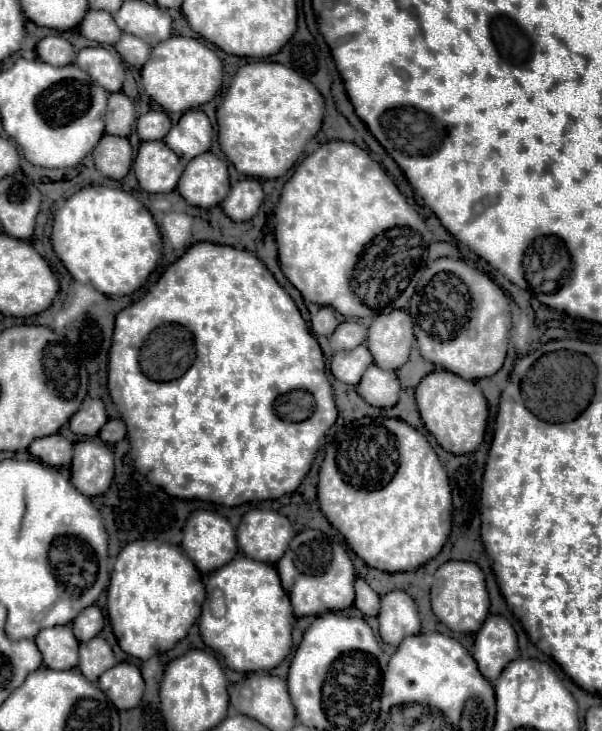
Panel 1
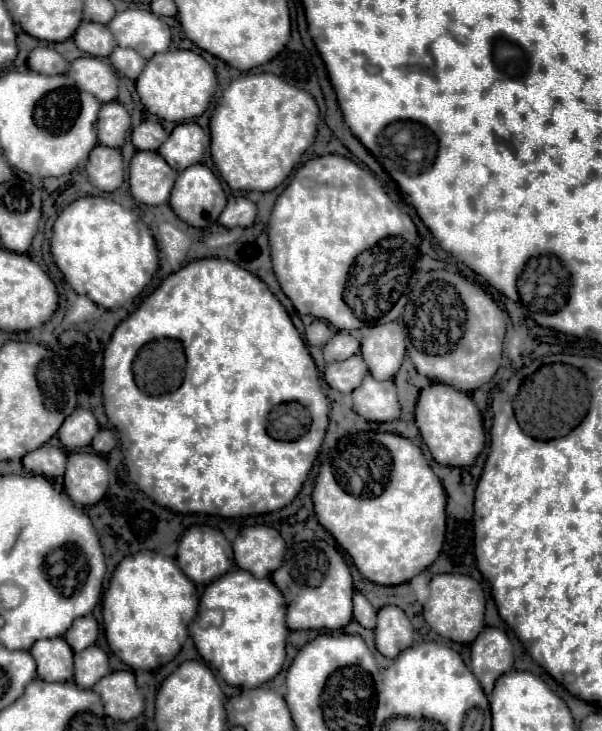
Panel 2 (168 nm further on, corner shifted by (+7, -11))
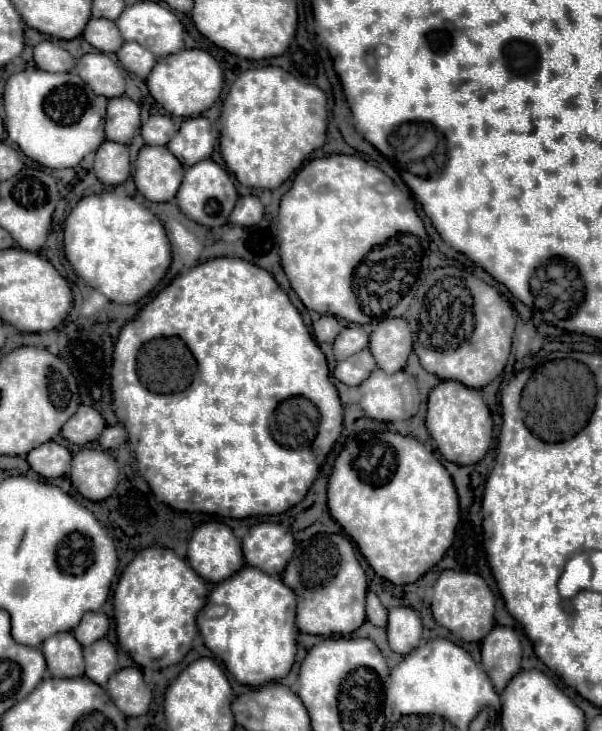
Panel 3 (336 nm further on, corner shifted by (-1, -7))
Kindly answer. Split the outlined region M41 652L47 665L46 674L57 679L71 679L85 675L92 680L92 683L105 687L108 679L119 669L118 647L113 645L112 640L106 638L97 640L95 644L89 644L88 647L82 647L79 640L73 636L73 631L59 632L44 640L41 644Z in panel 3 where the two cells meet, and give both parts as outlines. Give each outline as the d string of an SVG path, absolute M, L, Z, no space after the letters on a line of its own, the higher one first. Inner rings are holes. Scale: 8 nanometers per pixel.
M59 632L41 644L47 665L46 674L57 679L78 678L85 675L83 647L71 632Z
M106 638L83 647L85 676L92 680L92 683L105 687L108 679L119 669L117 653L118 647Z

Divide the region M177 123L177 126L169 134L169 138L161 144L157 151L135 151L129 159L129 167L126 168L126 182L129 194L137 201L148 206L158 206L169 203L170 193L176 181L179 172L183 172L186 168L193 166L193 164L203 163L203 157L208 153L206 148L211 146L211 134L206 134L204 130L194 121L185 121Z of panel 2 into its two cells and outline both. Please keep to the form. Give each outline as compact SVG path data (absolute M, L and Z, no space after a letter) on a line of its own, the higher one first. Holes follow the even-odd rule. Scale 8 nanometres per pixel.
M177 123L157 150L177 174L193 164L203 163L203 157L208 153L206 148L211 146L211 134L206 134L197 123L181 123Z
M136 150L126 168L127 189L137 203L163 205L169 203L177 175L157 151Z

